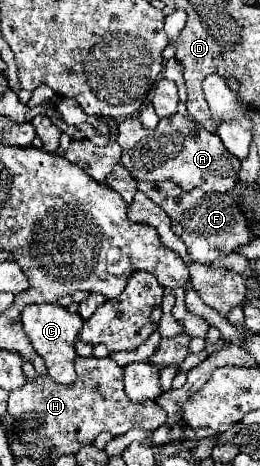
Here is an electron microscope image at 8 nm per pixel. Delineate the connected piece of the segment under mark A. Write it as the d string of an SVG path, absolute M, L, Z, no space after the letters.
M189 115L161 119L155 129L145 129L137 117L127 117L117 125L117 143L123 149L121 163L135 181L173 181L183 191L199 187L203 191L227 193L237 183L241 161L231 155L215 133L199 127Z

